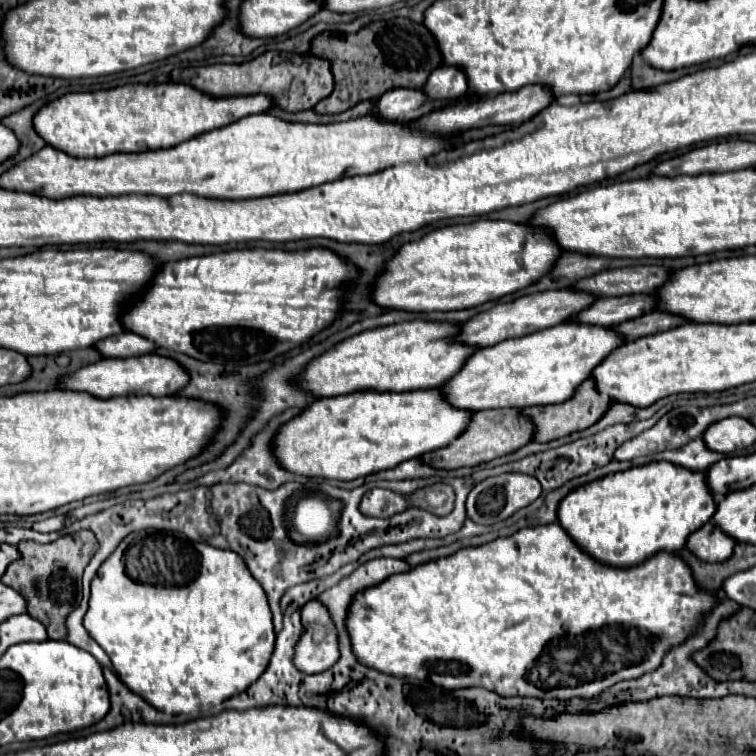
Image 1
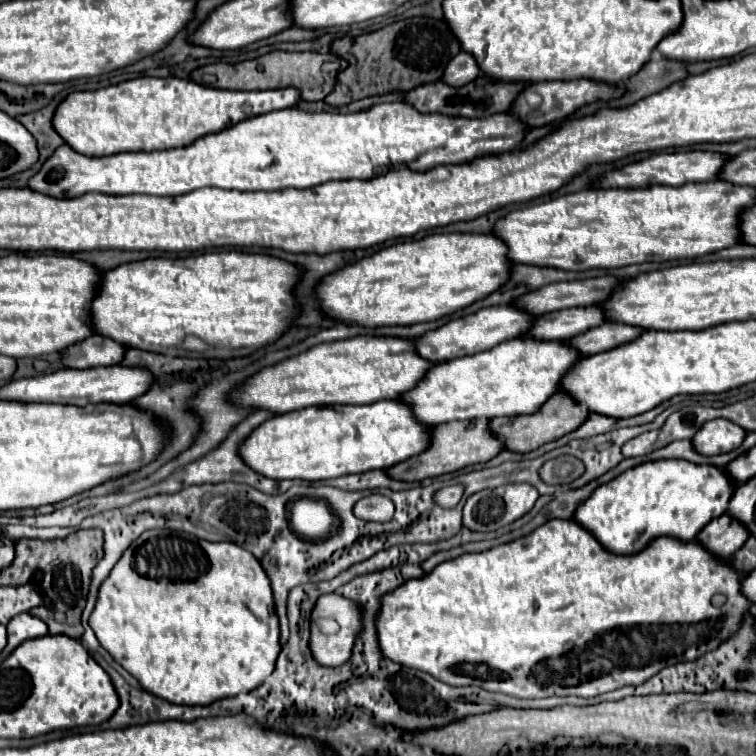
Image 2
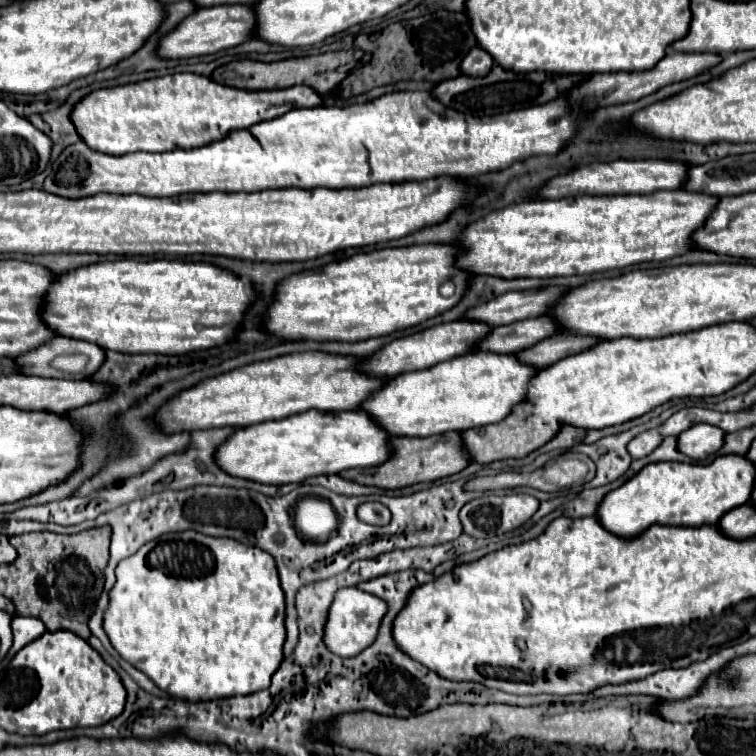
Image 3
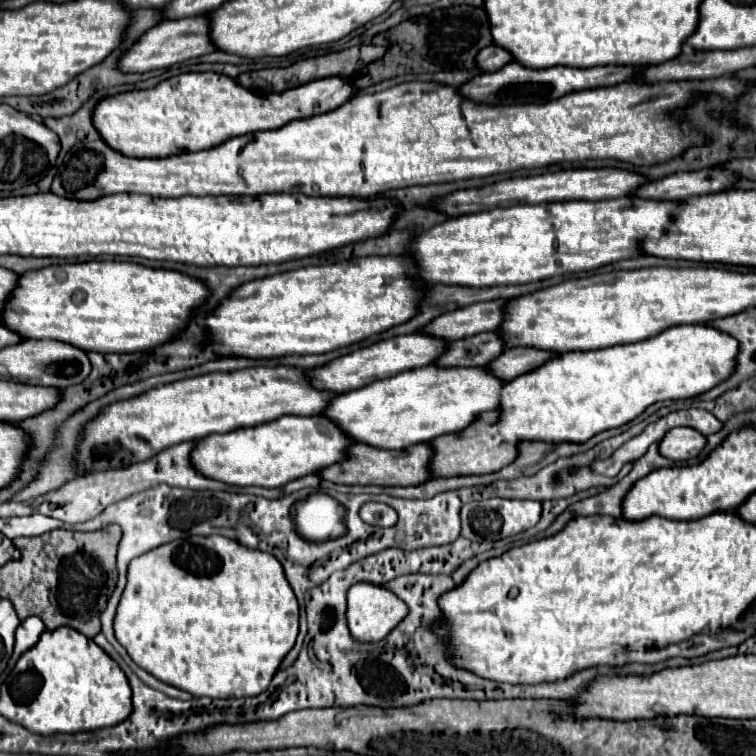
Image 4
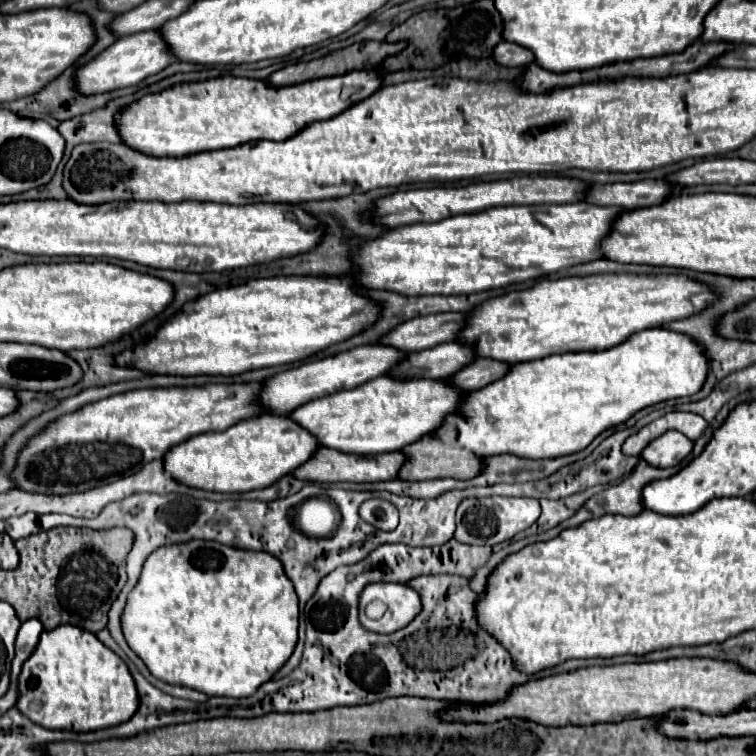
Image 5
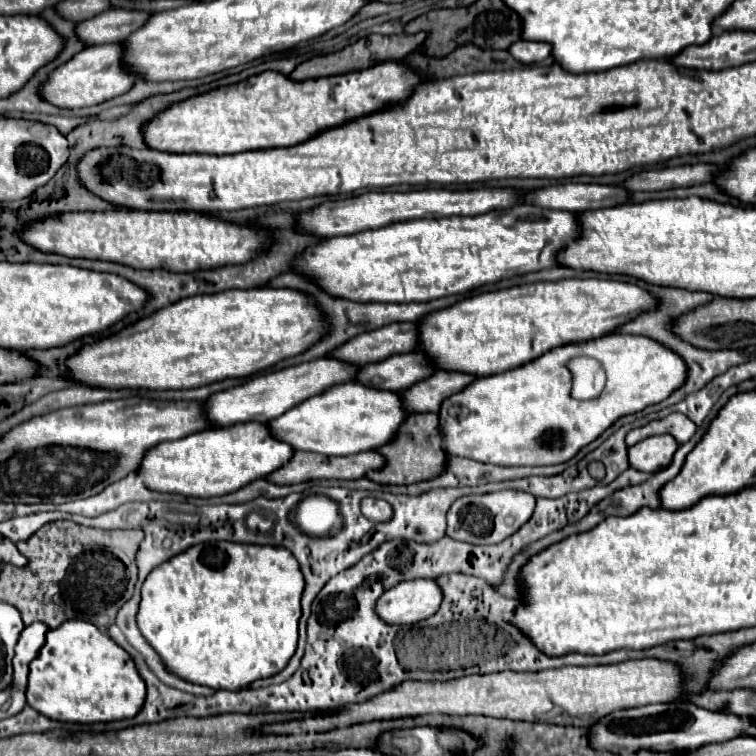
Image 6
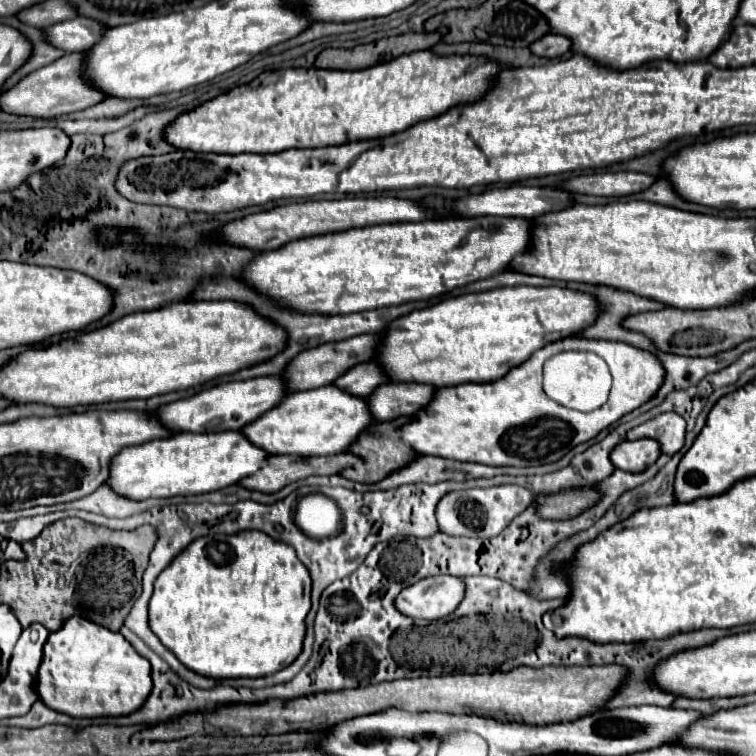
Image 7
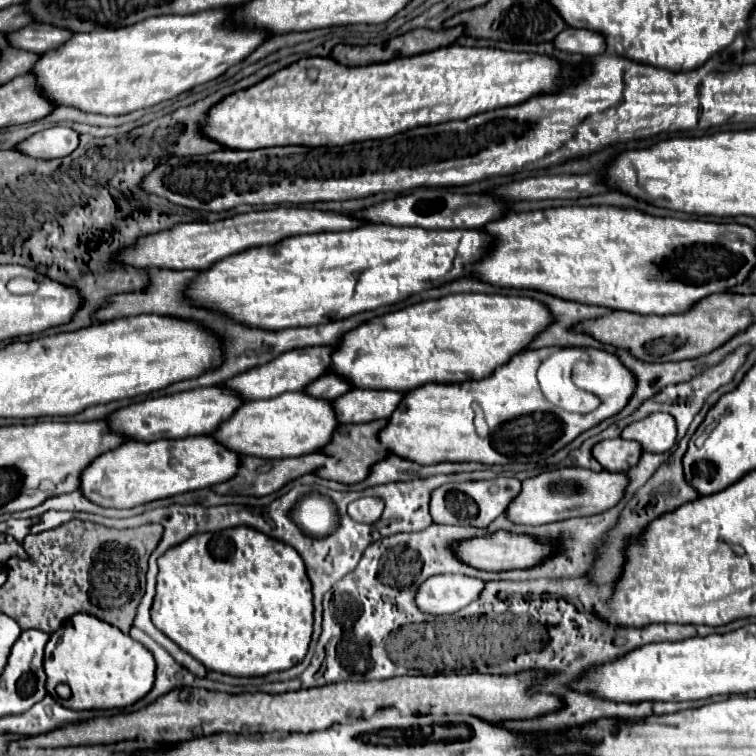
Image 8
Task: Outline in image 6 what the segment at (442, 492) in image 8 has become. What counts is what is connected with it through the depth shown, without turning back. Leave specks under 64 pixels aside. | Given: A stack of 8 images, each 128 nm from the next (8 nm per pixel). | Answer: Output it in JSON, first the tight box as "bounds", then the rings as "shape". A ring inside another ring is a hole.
{"bounds":[446,490,536,544],"shape":[[[500,490],[480,496],[462,496],[450,506],[446,514],[446,536],[468,544],[498,544],[530,520],[534,506],[536,498],[520,490]]]}

